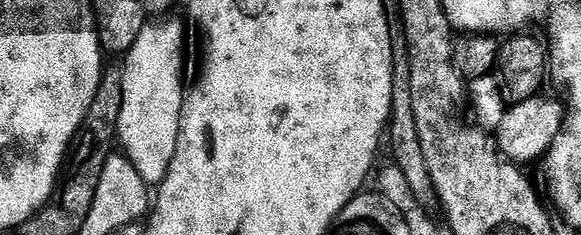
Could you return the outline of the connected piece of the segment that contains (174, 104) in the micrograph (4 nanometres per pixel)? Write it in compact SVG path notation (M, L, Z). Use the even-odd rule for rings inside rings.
M161 18L159 20L161 23L145 22L142 33L138 33L138 41L134 41L134 45L122 59L122 117L118 117L118 129L116 130L118 147L134 165L134 169L138 169L142 181L149 185L160 184L170 169L170 161L174 161L174 149L178 145L180 118L186 98L186 82L184 83L185 20L168 18Z

